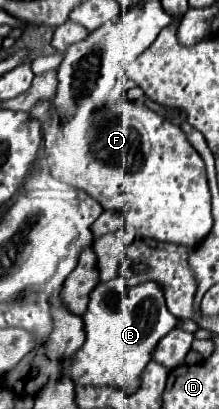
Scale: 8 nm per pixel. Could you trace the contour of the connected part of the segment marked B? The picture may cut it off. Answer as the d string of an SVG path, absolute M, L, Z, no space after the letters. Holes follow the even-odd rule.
M157 281L139 283L129 287L123 295L115 291L115 283L99 283L89 293L89 307L83 315L87 341L71 357L67 375L75 385L115 385L133 393L139 387L143 367L151 361L151 353L161 337L177 325L177 317L165 305L163 287ZM147 309L147 315L145 315Z

